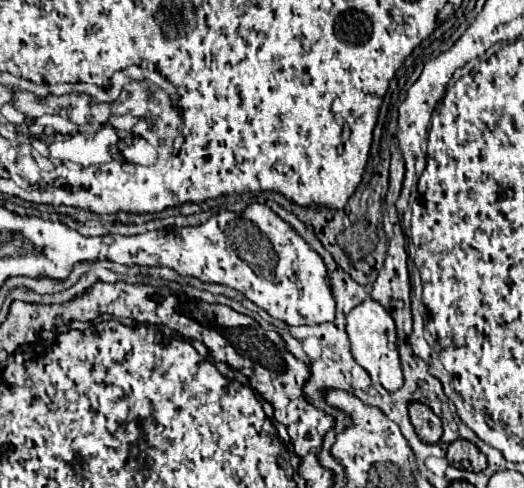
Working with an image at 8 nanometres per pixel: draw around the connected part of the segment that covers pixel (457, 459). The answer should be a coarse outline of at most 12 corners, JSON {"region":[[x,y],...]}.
{"region":[[457,440],[447,450],[455,468],[481,472],[487,458],[467,440]]}

